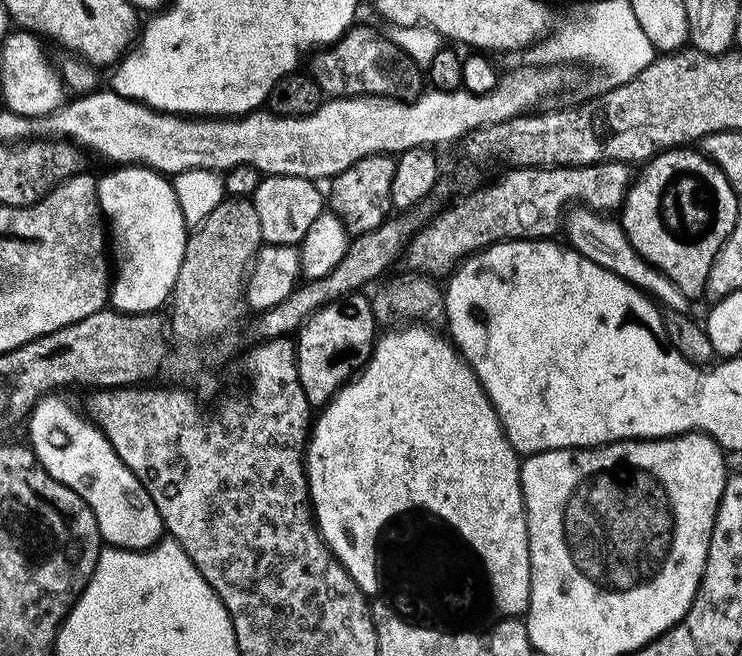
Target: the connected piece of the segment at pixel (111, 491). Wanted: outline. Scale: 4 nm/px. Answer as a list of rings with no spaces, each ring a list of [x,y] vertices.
[[[60,394],[41,396],[32,407],[26,420],[27,424],[29,440],[27,443],[37,460],[40,461],[40,465],[55,480],[70,486],[70,490],[74,490],[74,494],[78,494],[82,498],[82,502],[86,502],[86,506],[90,506],[90,510],[98,522],[101,541],[105,545],[113,548],[143,550],[153,548],[160,543],[166,529],[158,514],[158,506],[154,506],[154,502],[148,491],[142,486],[142,482],[124,465],[122,458],[118,458],[114,446],[110,446],[110,442],[102,434],[102,430],[96,427],[81,409],[79,412],[74,405],[67,404]]]

